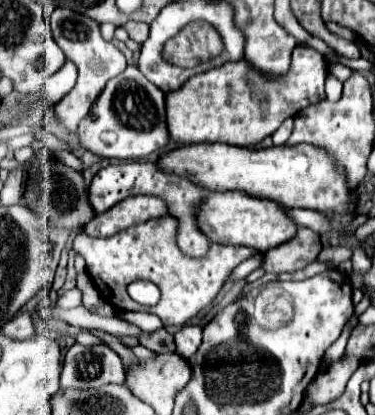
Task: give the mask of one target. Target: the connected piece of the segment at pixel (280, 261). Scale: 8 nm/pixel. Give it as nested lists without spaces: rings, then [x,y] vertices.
[[[301,227],[295,241],[287,241],[287,245],[279,245],[263,253],[261,269],[277,275],[285,271],[299,271],[317,259],[321,247],[321,237],[307,227]]]

